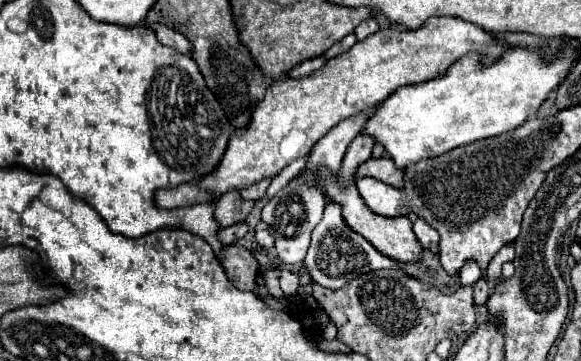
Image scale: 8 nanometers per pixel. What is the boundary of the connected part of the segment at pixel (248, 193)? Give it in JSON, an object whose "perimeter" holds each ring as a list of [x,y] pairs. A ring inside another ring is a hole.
{"perimeter":[[[271,180],[255,182],[255,184],[251,184],[251,186],[243,188],[243,190],[239,190],[239,194],[241,194],[241,198],[243,198],[243,200],[261,200],[261,198],[265,196],[265,190],[267,190],[269,182],[271,182]]]}

